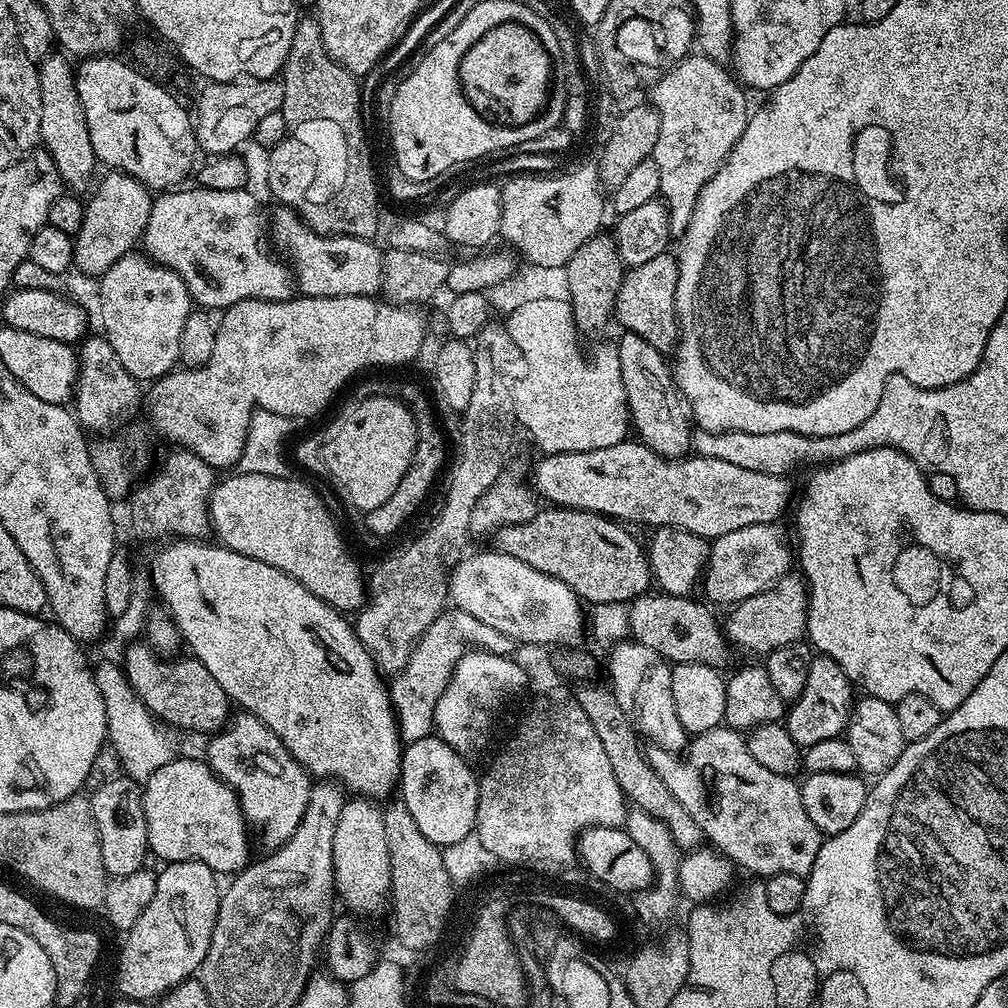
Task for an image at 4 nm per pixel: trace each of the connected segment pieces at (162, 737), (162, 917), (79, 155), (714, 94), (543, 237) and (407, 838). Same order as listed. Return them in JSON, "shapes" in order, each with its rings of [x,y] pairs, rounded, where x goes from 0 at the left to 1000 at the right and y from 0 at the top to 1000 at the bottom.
{"shapes":[[[[103,653],[99,659],[95,659],[92,664],[94,669],[94,677],[97,680],[97,685],[101,688],[101,694],[105,701],[105,714],[107,724],[107,736],[114,742],[117,748],[120,765],[132,775],[138,778],[146,777],[157,763],[174,753],[173,734],[165,726],[153,709],[148,706],[147,702],[135,689],[135,687],[129,682],[127,672],[122,667],[122,662],[112,654]]],[[[172,853],[162,858],[163,862],[155,865],[153,891],[149,891],[149,899],[141,903],[141,911],[126,922],[123,938],[119,940],[119,957],[115,960],[115,976],[119,979],[118,987],[124,992],[142,992],[154,994],[167,987],[183,972],[193,969],[197,965],[200,954],[204,950],[204,942],[208,942],[208,931],[212,923],[212,915],[216,911],[216,899],[220,888],[220,877],[217,877],[215,866],[195,853]]],[[[53,54],[39,61],[40,92],[42,93],[41,135],[43,146],[54,157],[61,180],[68,188],[79,188],[92,182],[91,174],[97,168],[93,145],[89,141],[89,129],[85,125],[85,113],[77,97],[75,67],[72,61],[63,54]]],[[[684,54],[674,63],[668,63],[658,72],[660,74],[647,87],[645,102],[651,108],[655,124],[653,141],[649,145],[645,158],[653,165],[655,174],[655,193],[663,208],[663,229],[668,235],[679,233],[681,224],[690,207],[692,192],[704,177],[718,164],[718,159],[726,151],[726,146],[736,137],[742,124],[744,106],[738,96],[739,88],[732,82],[731,76],[717,63],[705,60],[697,54]]],[[[579,163],[568,171],[560,171],[557,175],[508,175],[496,188],[496,228],[495,237],[501,238],[505,247],[521,254],[525,263],[558,265],[569,255],[569,250],[587,234],[596,229],[595,221],[601,210],[601,194],[597,189],[595,172],[592,164]]],[[[399,792],[386,793],[379,802],[382,816],[384,843],[388,849],[388,886],[391,893],[391,915],[393,929],[396,935],[405,942],[423,942],[429,939],[437,931],[440,919],[448,905],[450,884],[452,884],[443,863],[440,859],[438,840],[433,838],[415,822],[411,810],[407,808]]]]}

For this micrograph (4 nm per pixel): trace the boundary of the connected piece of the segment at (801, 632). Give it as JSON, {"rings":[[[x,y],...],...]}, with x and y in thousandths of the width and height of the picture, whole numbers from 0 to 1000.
{"rings":[[[783,565],[762,584],[725,600],[722,612],[717,612],[716,622],[727,644],[761,649],[772,641],[788,639],[799,634],[802,625],[802,581],[793,566]]]}

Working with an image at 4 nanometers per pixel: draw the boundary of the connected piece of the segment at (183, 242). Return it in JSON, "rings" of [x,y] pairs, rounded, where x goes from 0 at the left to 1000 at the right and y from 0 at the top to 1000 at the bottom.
{"rings":[[[197,185],[180,186],[178,188],[163,188],[152,197],[151,207],[149,208],[149,216],[145,220],[145,228],[141,235],[141,246],[146,253],[150,254],[157,262],[163,262],[167,266],[172,266],[175,271],[181,276],[181,280],[185,280],[185,288],[189,292],[191,299],[199,307],[221,308],[227,306],[229,302],[235,302],[237,298],[289,298],[292,294],[292,271],[281,257],[269,258],[262,251],[262,246],[258,243],[258,218],[254,213],[258,210],[258,202],[252,195],[246,191],[245,186],[237,187],[236,188],[208,188]]]}

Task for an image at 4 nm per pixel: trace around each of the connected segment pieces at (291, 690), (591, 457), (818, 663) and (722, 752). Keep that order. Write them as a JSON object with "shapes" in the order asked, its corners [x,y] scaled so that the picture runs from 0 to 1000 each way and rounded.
{"shapes":[[[[171,534],[166,539],[164,544],[157,545],[151,552],[151,579],[155,582],[160,597],[164,599],[160,600],[175,618],[180,636],[185,640],[185,643],[190,646],[188,648],[193,654],[198,655],[200,661],[204,661],[204,665],[208,665],[208,669],[212,669],[216,681],[220,681],[220,685],[224,685],[227,695],[231,699],[238,698],[234,700],[243,706],[249,706],[268,724],[272,724],[272,728],[276,728],[276,732],[282,737],[284,744],[288,744],[292,753],[311,771],[328,772],[340,779],[346,787],[368,792],[374,796],[388,791],[397,772],[397,752],[399,749],[397,722],[389,700],[386,680],[369,655],[369,651],[364,647],[363,641],[356,636],[353,624],[347,618],[346,612],[342,608],[336,607],[334,603],[328,603],[326,599],[319,597],[319,593],[308,589],[308,585],[304,585],[304,581],[300,581],[300,577],[288,573],[272,562],[264,562],[264,558],[244,554],[214,538],[202,540],[206,538],[201,535]]],[[[622,435],[615,440],[602,442],[600,445],[541,451],[537,456],[532,464],[530,484],[536,492],[538,490],[544,495],[541,497],[545,501],[593,508],[596,512],[606,512],[612,518],[628,516],[631,520],[676,524],[699,534],[711,534],[752,519],[769,520],[775,515],[773,512],[781,506],[782,499],[783,504],[787,499],[786,480],[782,472],[736,466],[736,462],[716,458],[716,454],[700,454],[689,450],[678,454],[660,454],[631,435]]],[[[807,650],[804,657],[804,670],[800,672],[800,682],[792,693],[785,695],[780,706],[780,721],[784,732],[796,744],[815,736],[819,732],[838,729],[841,715],[847,701],[847,680],[841,670],[821,651]]],[[[715,720],[708,724],[689,727],[678,748],[662,746],[647,740],[642,743],[641,749],[645,760],[649,760],[649,764],[653,764],[653,770],[657,772],[657,776],[661,776],[665,788],[669,788],[669,792],[673,792],[673,796],[677,796],[681,808],[685,808],[685,812],[688,812],[688,815],[692,815],[697,832],[715,848],[722,850],[731,862],[739,861],[742,865],[751,865],[754,868],[751,870],[754,871],[761,871],[768,867],[792,867],[800,871],[806,866],[808,851],[812,851],[812,843],[815,836],[815,827],[812,823],[812,819],[808,819],[808,815],[804,815],[804,808],[800,808],[800,800],[796,800],[794,778],[787,771],[768,768],[766,765],[760,764],[760,760],[755,760],[748,753],[748,748],[744,748],[741,733],[731,723]]]]}

